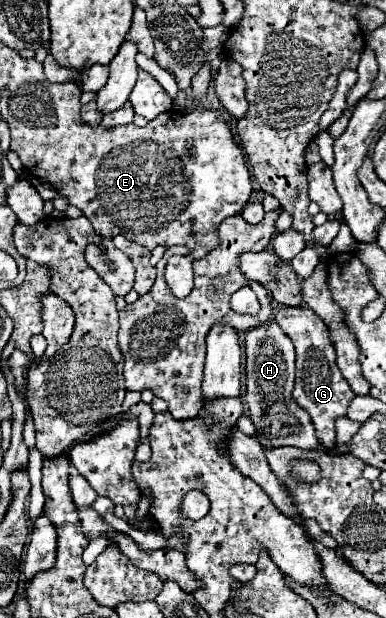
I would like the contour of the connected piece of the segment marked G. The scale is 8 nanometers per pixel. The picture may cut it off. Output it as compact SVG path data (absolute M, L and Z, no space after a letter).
M280 307L274 321L282 327L282 331L292 339L296 347L296 387L292 397L302 409L310 413L320 443L326 449L334 449L334 421L338 415L346 415L346 407L354 399L354 393L336 367L336 353L330 341L330 333L324 321L308 307Z

